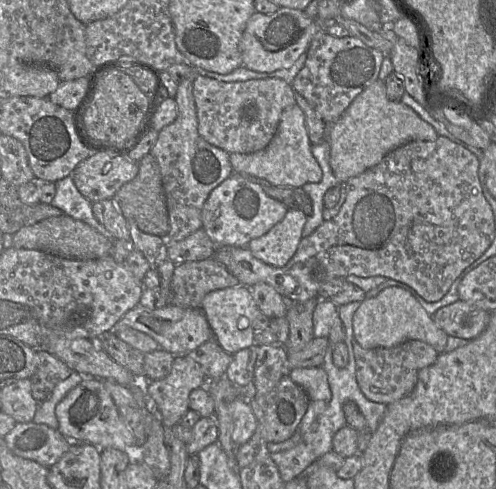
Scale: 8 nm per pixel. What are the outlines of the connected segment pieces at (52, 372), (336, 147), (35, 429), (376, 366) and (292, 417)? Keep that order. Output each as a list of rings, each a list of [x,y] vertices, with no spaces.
[[[38,349],[37,354],[39,365],[30,380],[32,395],[40,403],[48,399],[56,385],[68,378],[74,371],[46,349]]]
[[[377,79],[351,102],[335,123],[326,123],[324,141],[329,143],[330,166],[340,183],[374,167],[396,148],[411,141],[435,141],[435,129],[401,101],[387,98],[384,81]]]
[[[33,422],[17,423],[16,426],[4,437],[7,447],[17,456],[33,460],[42,466],[51,468],[66,453],[72,444],[79,442],[71,442],[59,430],[53,429],[45,424]]]
[[[353,336],[356,379],[367,399],[389,405],[408,396],[416,386],[421,369],[435,363],[439,353],[429,344],[410,340],[396,347],[364,349]]]
[[[285,375],[271,391],[247,401],[267,441],[280,443],[294,435],[310,399],[303,388]]]

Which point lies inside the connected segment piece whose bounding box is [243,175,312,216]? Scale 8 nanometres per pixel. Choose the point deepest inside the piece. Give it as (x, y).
(292, 197)

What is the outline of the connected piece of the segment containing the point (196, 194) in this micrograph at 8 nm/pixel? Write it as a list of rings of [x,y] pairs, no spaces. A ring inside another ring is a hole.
[[[194,69],[191,78],[178,83],[175,96],[176,119],[158,131],[158,138],[150,153],[158,162],[169,217],[168,242],[178,242],[202,227],[202,208],[211,191],[234,172],[229,153],[206,142],[198,132],[198,119],[193,96],[193,82],[198,76]]]

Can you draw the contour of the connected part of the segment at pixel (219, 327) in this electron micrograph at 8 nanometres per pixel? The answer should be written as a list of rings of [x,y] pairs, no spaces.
[[[238,285],[209,292],[203,298],[200,309],[208,320],[213,338],[227,353],[233,355],[255,343],[254,320],[260,309],[249,287]]]

